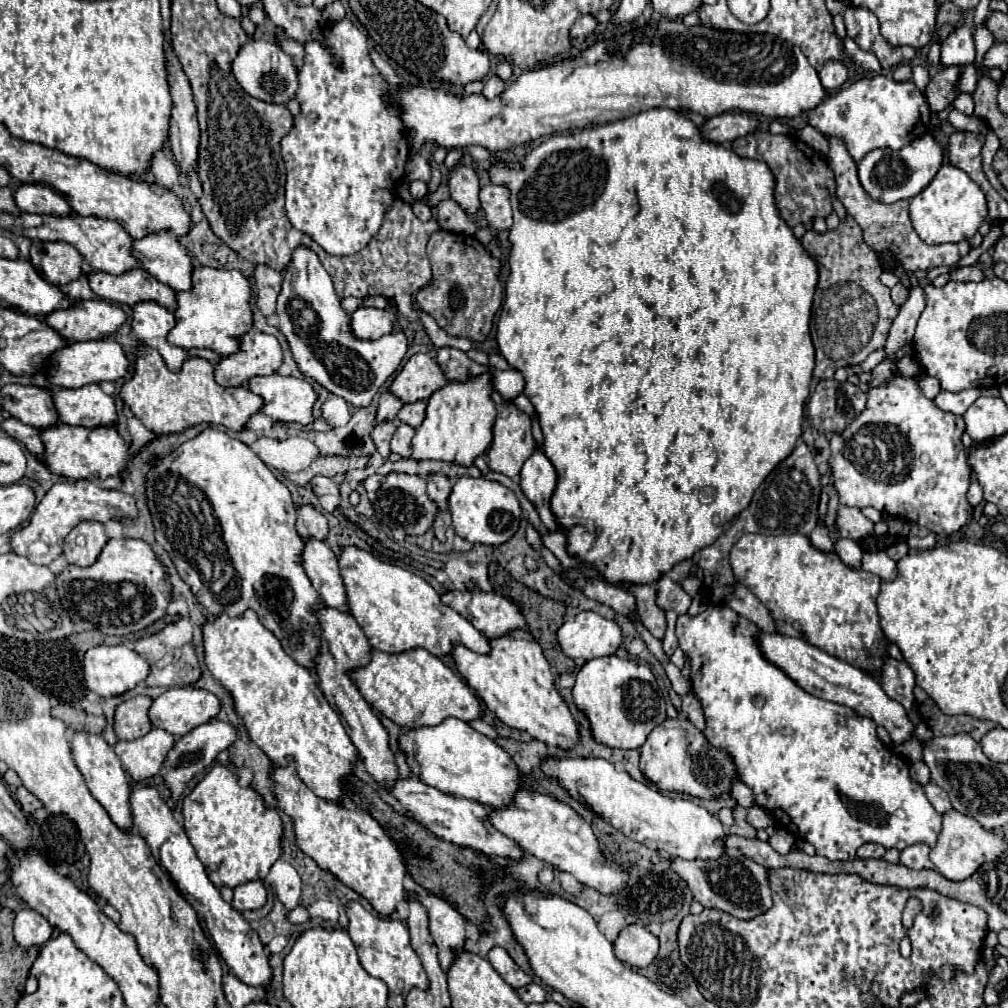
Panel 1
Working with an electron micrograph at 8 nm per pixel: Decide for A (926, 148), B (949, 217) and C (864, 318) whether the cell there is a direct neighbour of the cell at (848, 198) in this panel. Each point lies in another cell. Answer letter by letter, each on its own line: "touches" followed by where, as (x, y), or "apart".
A: touches (870, 195)
B: touches (922, 239)
C: touches (862, 233)

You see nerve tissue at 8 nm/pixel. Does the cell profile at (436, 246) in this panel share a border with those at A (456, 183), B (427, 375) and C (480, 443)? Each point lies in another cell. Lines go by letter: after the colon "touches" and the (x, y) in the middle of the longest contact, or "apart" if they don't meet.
A: apart
B: apart
C: apart

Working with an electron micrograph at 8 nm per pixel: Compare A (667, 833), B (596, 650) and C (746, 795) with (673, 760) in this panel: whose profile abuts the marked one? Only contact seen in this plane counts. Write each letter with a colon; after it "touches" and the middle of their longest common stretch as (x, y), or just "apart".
A: touches (668, 793)
B: apart
C: touches (732, 786)

